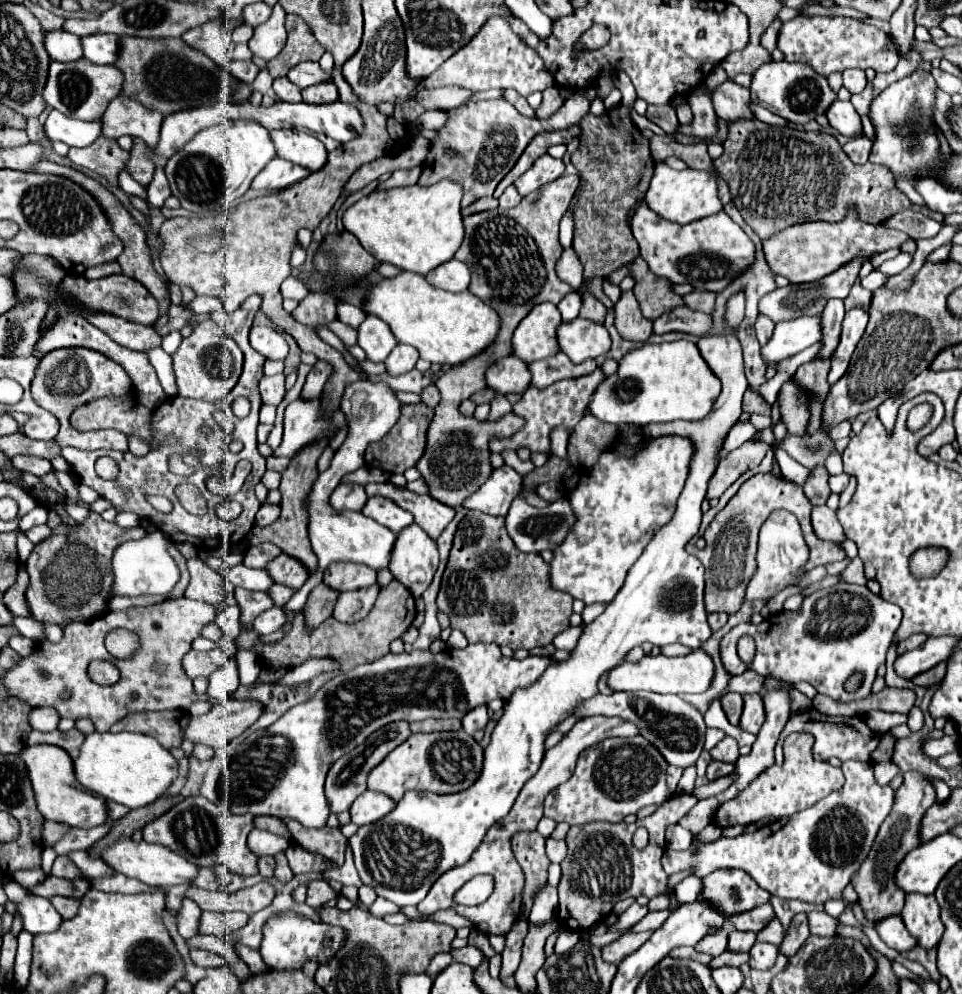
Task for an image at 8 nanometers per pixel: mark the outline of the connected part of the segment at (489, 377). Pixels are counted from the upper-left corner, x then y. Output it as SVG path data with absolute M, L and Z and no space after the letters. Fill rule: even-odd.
M510 355L504 359L498 359L488 371L486 371L486 383L490 389L508 395L508 393L524 393L524 389L530 387L530 369L528 365Z

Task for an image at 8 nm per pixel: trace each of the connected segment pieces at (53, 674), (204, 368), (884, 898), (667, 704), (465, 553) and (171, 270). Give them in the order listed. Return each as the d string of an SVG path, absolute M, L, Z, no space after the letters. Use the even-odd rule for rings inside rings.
M168 599L164 603L156 603L156 605L148 605L148 607L130 607L124 611L108 611L102 617L96 617L92 621L86 623L72 623L64 629L64 639L60 643L50 643L44 641L40 645L36 645L34 653L30 657L24 657L20 661L20 665L16 665L14 669L10 669L4 677L4 685L8 687L10 695L20 697L22 701L26 701L32 707L54 707L58 711L60 717L68 717L68 719L92 719L94 729L98 733L110 731L110 727L120 721L124 715L132 713L132 711L164 711L164 709L188 709L194 701L198 701L198 693L192 687L192 679L184 673L182 667L182 657L190 651L192 641L196 637L200 637L200 631L204 625L216 621L216 609L208 603L202 601L192 601L192 599ZM124 627L128 631L134 631L136 635L140 635L140 649L136 651L134 657L130 659L114 659L106 647L104 647L104 637L108 631ZM94 659L104 659L114 663L120 669L120 681L114 685L98 685L94 681L88 681L88 673L86 667L90 665L90 661ZM64 693L70 693L68 699L64 699Z
M202 319L198 325L194 325L192 335L182 341L180 349L172 355L172 361L174 361L174 373L180 395L190 399L220 401L234 389L242 373L240 347L212 319Z
M920 771L904 773L904 783L896 791L892 811L884 819L884 823L876 835L876 841L872 845L872 851L868 853L860 871L852 877L852 885L858 893L858 903L870 923L880 921L888 915L898 915L902 911L906 893L902 893L902 889L898 889L898 885L894 885L894 873L896 873L898 865L902 863L902 857L906 857L906 853L910 853L912 849L916 849L920 845L918 825L922 823L926 809L930 809L930 805L934 805L934 801L936 801L936 791Z
M596 693L590 701L582 701L582 709L574 713L576 717L590 717L590 715L618 715L622 719L632 721L638 725L640 735L644 735L650 743L654 743L664 759L676 767L694 765L704 749L704 733L706 725L698 709L690 703L682 701L678 695L658 695L658 693L612 693L602 695Z
M468 511L468 515L462 519L462 523L458 525L458 531L456 531L456 537L454 537L454 547L450 551L450 559L448 559L448 567L444 571L444 577L442 577L442 587L440 587L440 593L438 593L438 609L442 613L446 613L452 621L452 629L460 629L466 639L470 643L496 643L496 645L508 645L510 649L534 649L534 647L544 647L544 645L550 645L552 639L564 631L568 625L570 625L570 615L572 615L572 597L568 593L562 593L562 591L556 591L552 585L550 585L550 565L536 553L518 553L518 549L514 549L514 543L510 541L508 533L506 533L506 521L504 517L492 517L492 515L486 515L486 513L480 513L480 511Z
M334 69L334 73L332 73L332 81L334 81L334 85L338 87L338 93L340 93L340 99L342 101L346 101L346 103L354 103L354 105L358 105L360 107L360 111L362 111L362 117L364 117L364 123L366 123L366 129L364 129L364 133L362 133L362 137L360 139L354 139L354 141L348 141L348 143L344 143L344 145L340 145L338 149L334 149L334 151L330 151L328 153L328 163L318 171L318 173L310 173L304 181L298 181L296 185L292 185L292 187L288 187L288 189L284 189L284 191L278 191L278 193L272 193L272 195L266 195L266 197L258 197L258 199L250 199L250 201L244 201L244 203L240 203L240 205L236 205L234 209L232 209L232 217L228 215L228 219L224 221L224 225L222 223L216 223L216 219L214 217L172 217L172 219L166 219L164 223L162 223L162 227L160 227L160 235L162 235L162 239L164 239L164 247L160 249L160 263L162 263L162 269L164 269L164 273L166 273L166 277L168 277L168 281L170 283L176 283L178 287L190 287L196 295L212 295L212 297L218 297L222 303L224 303L224 309L230 313L230 311L234 311L234 309L238 309L238 305L242 305L242 301L246 301L250 295L260 295L262 297L262 305L260 305L260 311L274 323L274 325L278 325L278 327L282 327L288 335L292 335L294 339L296 339L296 343L298 343L298 347L302 349L302 351L306 351L306 353L314 353L316 357L320 357L320 359L324 359L324 361L328 361L328 363L332 363L334 365L334 373L332 373L332 377L328 379L328 383L326 383L326 387L324 387L324 391L322 391L322 407L324 407L324 411L336 411L338 407L340 407L340 397L342 397L342 393L344 393L344 387L348 385L348 383L354 383L354 381L358 381L360 377L358 377L358 373L356 371L352 371L348 365L346 365L346 361L342 359L342 355L336 351L336 349L332 349L328 343L324 343L318 335L316 335L316 331L312 329L312 327L306 327L306 325L302 325L302 323L298 323L298 321L294 321L294 317L292 315L288 315L284 309L282 309L282 293L280 293L280 285L282 285L282 281L290 275L290 255L292 255L292 251L294 251L294 247L296 247L296 243L298 243L298 239L296 239L296 235L298 235L298 231L300 229L310 229L310 231L314 231L318 225L320 225L320 221L330 213L330 209L334 207L334 203L338 201L338 197L340 197L340 191L342 191L342 187L344 187L344 183L348 181L348 177L360 167L360 165L364 165L364 163L368 163L368 161L372 161L372 159L378 159L378 157L382 157L382 155L386 155L388 151L390 151L390 147L392 147L392 139L390 139L390 135L388 135L388 131L386 131L386 115L382 115L374 105L364 105L364 103L360 103L358 101L358 97L352 93L352 89L350 89L350 85L344 81L344 77L342 77L342 73L338 71L338 69ZM218 233L224 233L224 237L220 237ZM212 235L216 235L216 237L220 237L220 249L216 251L216 253L200 253L198 249L194 249L192 245L190 245L190 241L192 239L198 239L198 237L212 237Z

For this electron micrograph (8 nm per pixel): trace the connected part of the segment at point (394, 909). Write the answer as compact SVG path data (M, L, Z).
M376 897L376 901L368 907L370 913L374 913L376 917L384 917L384 915L396 915L400 913L400 907L394 905L392 901L386 901L384 897Z

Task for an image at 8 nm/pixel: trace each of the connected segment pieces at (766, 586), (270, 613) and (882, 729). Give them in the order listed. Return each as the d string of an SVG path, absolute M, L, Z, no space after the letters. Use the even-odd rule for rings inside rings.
M788 511L772 513L760 529L758 553L756 553L756 573L746 587L744 599L746 601L770 599L776 593L780 593L782 589L786 589L790 585L798 585L800 579L804 577L804 565L806 565L808 557L810 557L810 549L802 537L798 519Z
M272 607L272 609L264 611L264 613L260 613L260 615L252 621L252 629L254 629L256 633L260 633L260 635L268 635L268 633L276 631L278 627L282 627L284 621L286 621L286 617L284 617L284 613L280 611L280 607Z
M870 711L870 713L864 715L864 719L878 733L886 733L888 729L892 729L896 725L908 723L908 715L904 715L904 713L886 713L886 711Z

